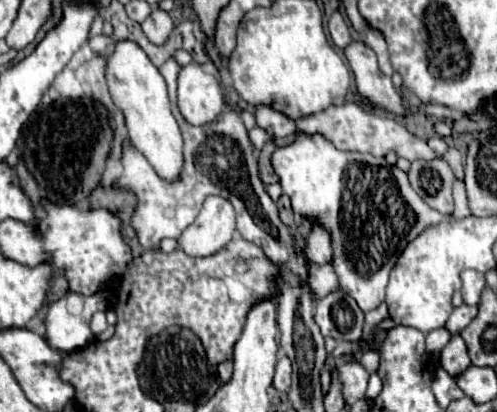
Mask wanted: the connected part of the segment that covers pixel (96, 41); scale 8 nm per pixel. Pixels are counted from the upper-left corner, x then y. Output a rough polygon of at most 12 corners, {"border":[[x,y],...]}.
{"border":[[107,35],[91,37],[91,49],[105,53],[111,47]]}

